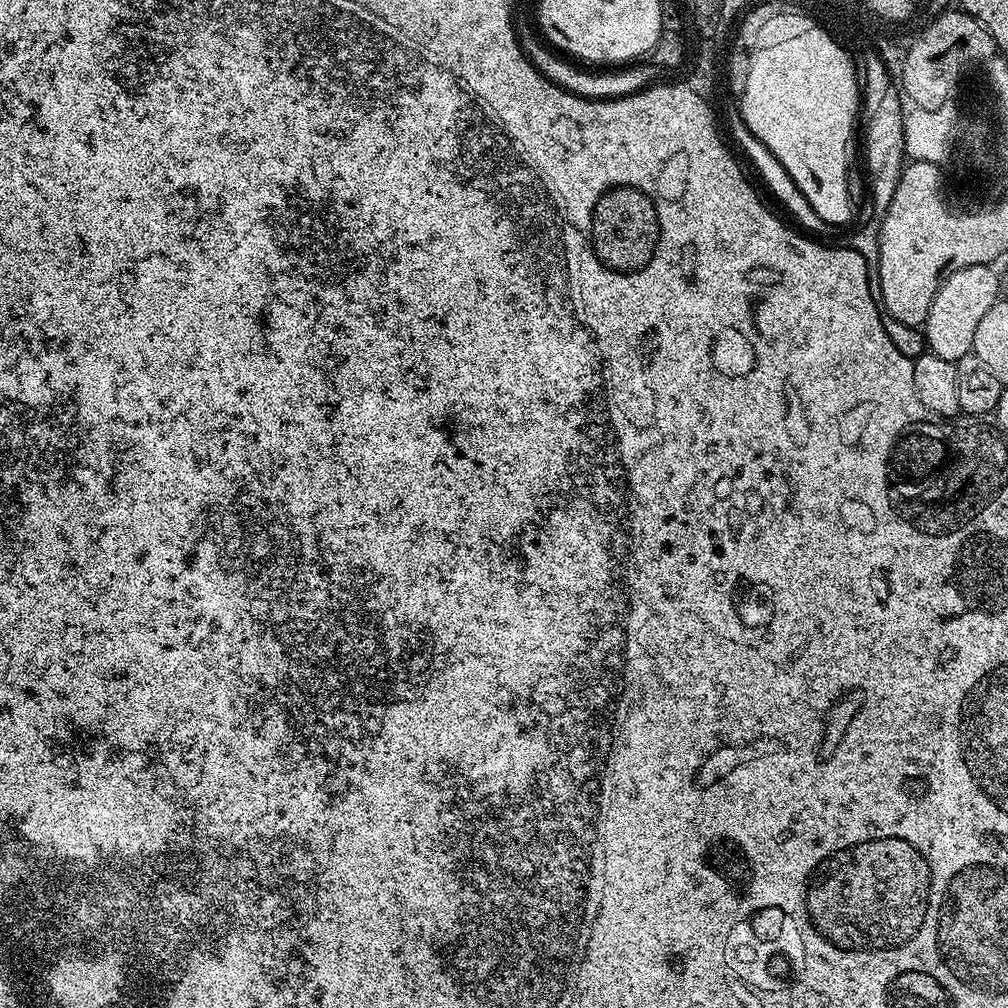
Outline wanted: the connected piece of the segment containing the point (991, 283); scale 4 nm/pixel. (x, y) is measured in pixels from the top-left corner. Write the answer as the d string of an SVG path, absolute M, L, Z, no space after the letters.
M979 264L954 270L941 282L938 294L934 294L934 302L922 325L927 351L953 362L969 355L974 346L974 333L982 317L999 299L1001 294L996 271L989 265Z

